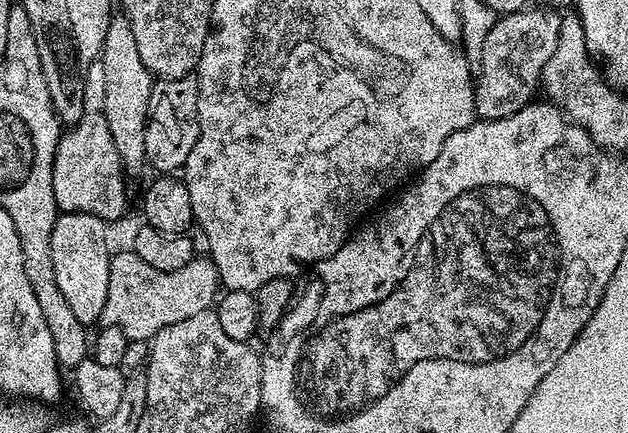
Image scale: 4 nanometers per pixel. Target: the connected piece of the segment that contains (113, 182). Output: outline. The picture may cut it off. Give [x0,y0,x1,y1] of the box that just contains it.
[53,112,127,223]

